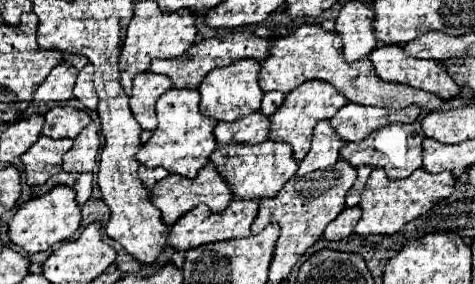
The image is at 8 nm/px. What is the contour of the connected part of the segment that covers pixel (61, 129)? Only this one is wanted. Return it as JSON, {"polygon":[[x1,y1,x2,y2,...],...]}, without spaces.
{"polygon":[[70,105,52,107,44,115,44,119,46,121,42,127,42,135,52,139,62,139,62,137,74,139,90,123,90,115,86,111,70,107]]}

